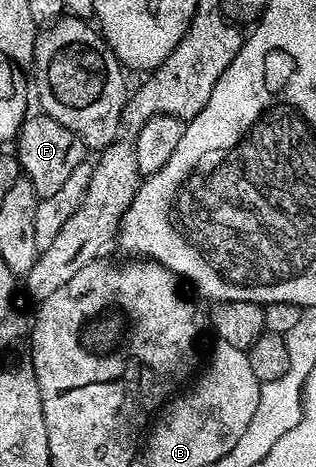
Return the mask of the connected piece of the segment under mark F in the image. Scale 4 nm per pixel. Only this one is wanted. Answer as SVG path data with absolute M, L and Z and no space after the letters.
M42 111L36 114L36 117L35 114L28 116L19 128L17 156L22 176L27 177L29 183L33 183L33 191L37 191L42 199L55 194L69 180L69 175L73 175L74 169L88 156L89 150L82 139L69 131L69 127L61 127L57 119Z

